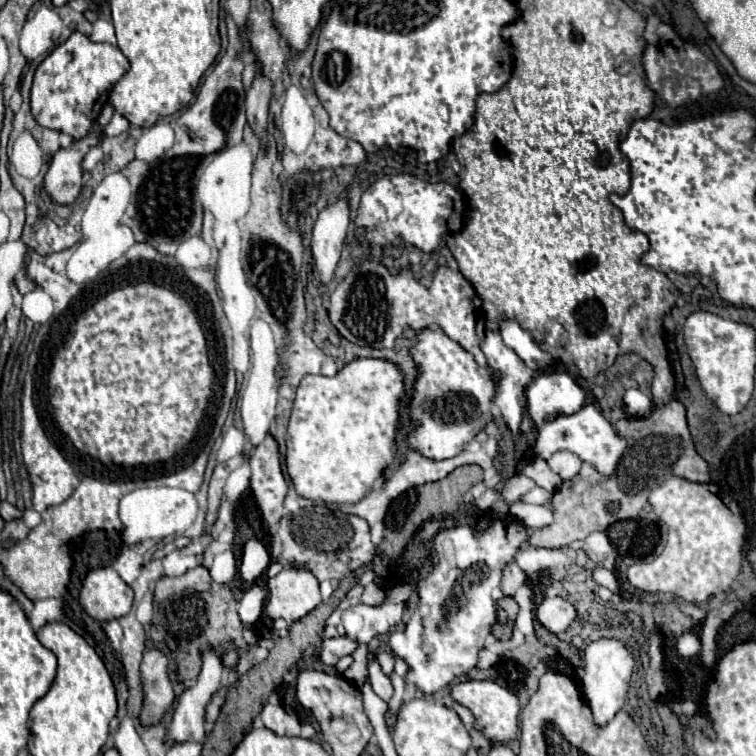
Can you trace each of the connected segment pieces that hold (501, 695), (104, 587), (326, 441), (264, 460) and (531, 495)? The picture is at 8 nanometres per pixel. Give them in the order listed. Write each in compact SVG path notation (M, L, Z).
M466 680L460 684L450 686L450 698L462 706L466 706L474 718L476 718L476 728L492 742L508 744L518 738L518 714L520 714L520 704L516 694L508 692L506 688L498 686L496 682L490 680Z
M114 568L90 570L80 590L80 604L98 622L122 618L132 608L134 592Z
M358 358L346 364L334 378L304 376L298 386L286 434L286 470L296 492L308 500L358 502L376 476L394 458L394 434L398 426L398 400L402 398L400 370L376 358Z
M266 434L266 438L252 450L250 468L252 468L250 488L262 510L262 518L268 524L280 522L284 514L282 504L288 492L288 484L280 468L278 442L272 434Z
M534 488L522 496L522 502L526 502L526 504L548 504L550 496L544 496L544 488Z

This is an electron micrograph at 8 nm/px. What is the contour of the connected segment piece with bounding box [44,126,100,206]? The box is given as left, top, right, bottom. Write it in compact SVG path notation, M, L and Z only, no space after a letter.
M94 126L92 134L88 138L84 138L80 142L74 142L74 146L70 150L60 148L52 156L50 168L44 176L44 190L48 192L52 202L56 202L60 206L74 204L74 200L78 198L78 194L82 190L80 162L86 156L86 152L90 150L90 146L100 142L98 134L100 134L100 128Z

